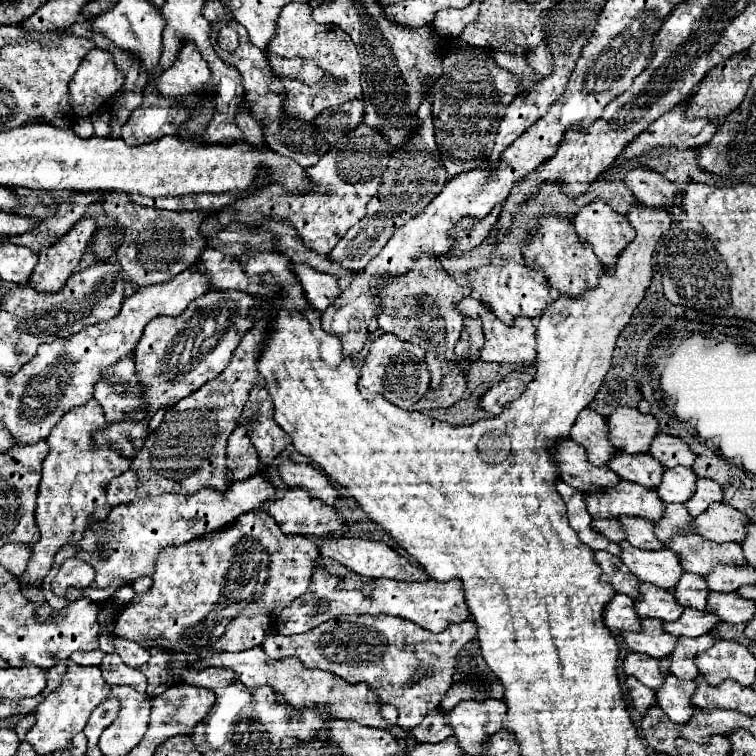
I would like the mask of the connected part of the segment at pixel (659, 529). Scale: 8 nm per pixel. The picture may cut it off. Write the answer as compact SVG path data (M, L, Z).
M666 503L664 517L660 521L654 521L654 533L656 533L656 537L662 543L666 543L672 535L676 535L680 531L686 531L686 527L690 525L690 521L692 521L692 517L684 509L684 505L680 505L680 503L668 505Z

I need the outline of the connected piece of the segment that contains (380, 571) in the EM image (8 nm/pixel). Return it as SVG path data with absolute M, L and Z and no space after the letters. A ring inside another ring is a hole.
M324 537L320 547L320 555L326 559L336 559L336 563L352 569L354 573L360 573L362 577L386 577L386 579L404 579L404 581L426 581L430 579L428 573L420 567L414 567L406 557L398 555L394 549L390 549L382 541L370 541L370 539L348 539L348 537Z

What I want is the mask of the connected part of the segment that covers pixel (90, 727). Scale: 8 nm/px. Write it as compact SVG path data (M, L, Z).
M110 697L108 701L102 701L90 715L88 725L84 727L84 735L100 735L102 729L106 729L116 717L118 717L118 705L120 701L116 697Z

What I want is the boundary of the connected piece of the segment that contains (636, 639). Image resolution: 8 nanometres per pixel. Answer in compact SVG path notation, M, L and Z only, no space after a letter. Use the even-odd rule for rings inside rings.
M640 619L640 631L626 631L620 633L622 641L638 653L646 653L654 659L666 657L674 651L676 645L676 637L668 635L666 631L662 631L662 621L656 619Z

